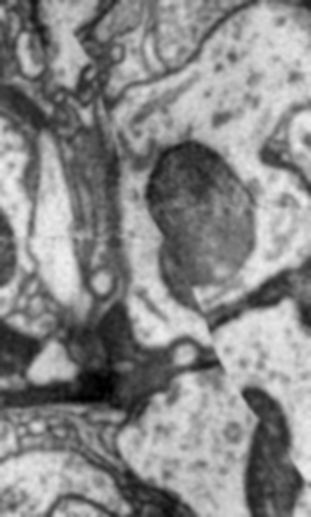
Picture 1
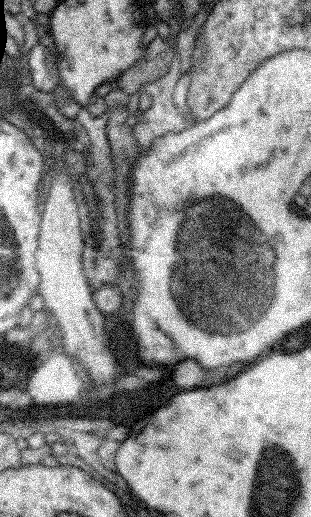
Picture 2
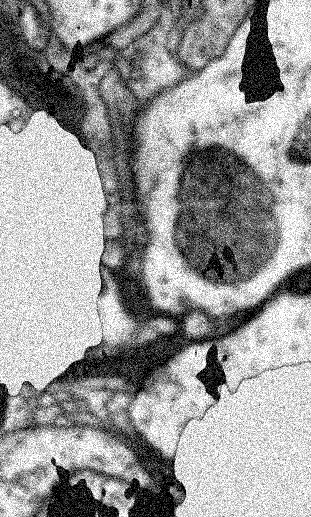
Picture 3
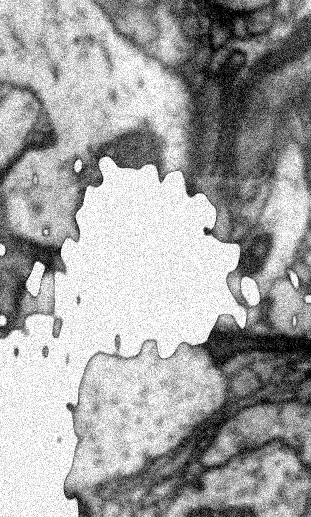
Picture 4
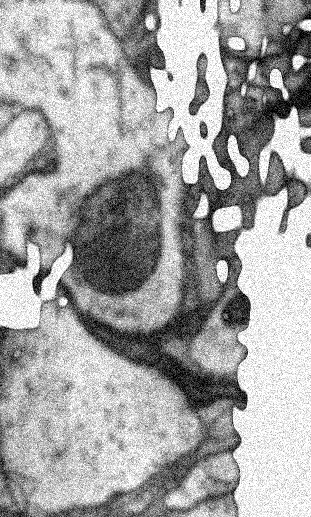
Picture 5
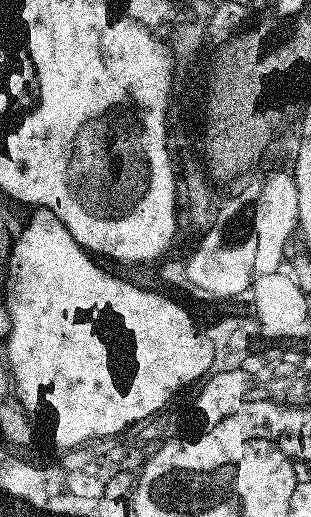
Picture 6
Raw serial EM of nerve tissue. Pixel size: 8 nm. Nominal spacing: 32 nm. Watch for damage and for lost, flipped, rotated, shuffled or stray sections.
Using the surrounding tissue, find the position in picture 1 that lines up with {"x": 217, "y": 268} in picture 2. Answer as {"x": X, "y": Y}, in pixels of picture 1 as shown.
{"x": 193, "y": 218}

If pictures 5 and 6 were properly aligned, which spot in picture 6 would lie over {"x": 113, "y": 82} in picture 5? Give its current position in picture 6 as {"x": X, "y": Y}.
{"x": 90, "y": 12}

